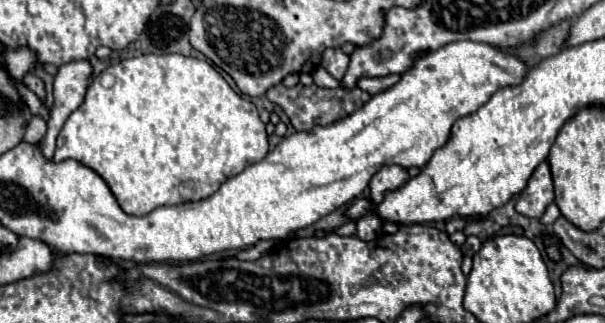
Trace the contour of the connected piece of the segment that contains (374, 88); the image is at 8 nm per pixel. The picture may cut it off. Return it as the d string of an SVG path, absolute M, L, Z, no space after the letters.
M400 74L394 76L384 76L384 78L362 78L358 82L358 86L370 94L378 94L382 90L388 90L390 86L394 86L400 80Z

